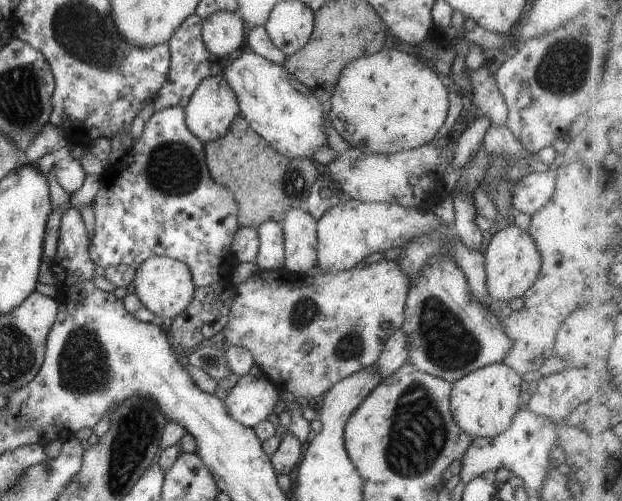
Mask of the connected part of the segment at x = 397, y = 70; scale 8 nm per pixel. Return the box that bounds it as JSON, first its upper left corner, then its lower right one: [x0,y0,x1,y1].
[327,48,449,153]

